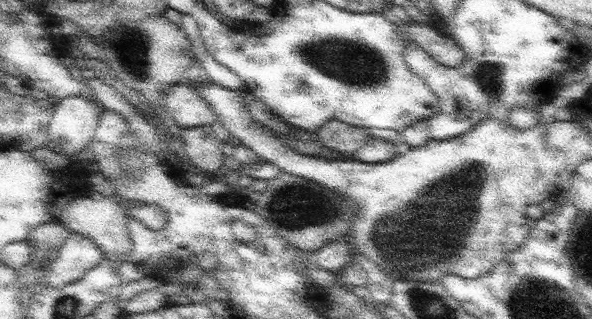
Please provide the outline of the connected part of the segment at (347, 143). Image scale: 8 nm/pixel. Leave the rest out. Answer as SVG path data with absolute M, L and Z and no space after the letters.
M329 120L317 132L323 146L340 152L343 158L355 158L359 148L372 136L369 129Z

